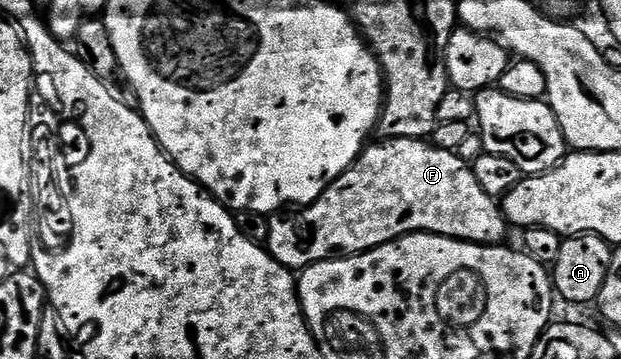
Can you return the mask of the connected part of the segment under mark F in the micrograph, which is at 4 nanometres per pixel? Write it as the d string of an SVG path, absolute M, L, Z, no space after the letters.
M387 138L378 140L373 144L367 145L361 156L354 161L353 166L349 170L345 170L338 179L331 184L328 189L323 192L316 201L295 209L293 212L282 212L269 215L270 227L268 228L268 240L266 241L266 249L270 251L270 255L275 258L281 266L287 266L291 272L301 272L307 266L316 264L317 262L327 262L330 258L339 256L349 256L351 254L362 254L366 250L374 250L378 246L383 246L389 242L396 242L399 238L403 238L405 234L439 234L445 238L458 238L462 242L481 242L483 244L498 244L503 241L502 238L508 231L508 223L502 214L502 207L492 196L488 196L488 192L484 192L484 188L480 188L474 175L474 168L471 163L463 160L457 152L453 150L441 150L435 146L433 141L423 140L421 138Z

